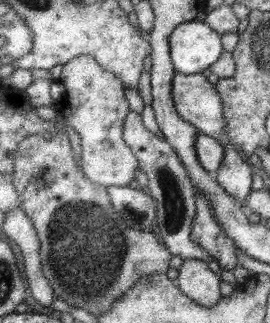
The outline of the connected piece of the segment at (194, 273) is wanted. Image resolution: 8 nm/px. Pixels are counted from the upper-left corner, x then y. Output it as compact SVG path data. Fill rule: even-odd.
M190 258L183 259L174 280L188 298L204 307L212 307L221 299L218 294L220 281L202 260Z

